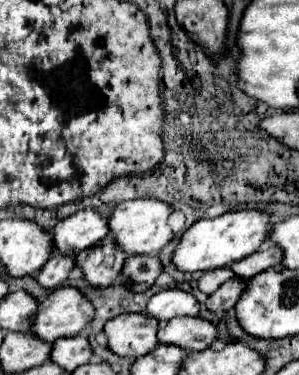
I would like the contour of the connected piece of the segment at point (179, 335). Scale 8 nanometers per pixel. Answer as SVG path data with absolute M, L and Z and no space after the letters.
M179 316L163 324L157 338L161 344L175 344L197 352L209 348L217 340L217 326L199 316Z

